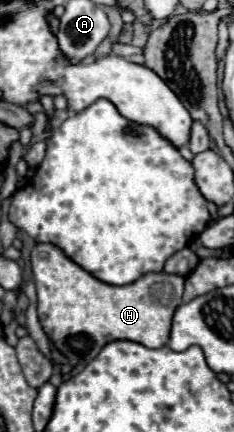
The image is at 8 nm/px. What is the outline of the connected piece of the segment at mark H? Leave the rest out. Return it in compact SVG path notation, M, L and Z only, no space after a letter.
M37 244L33 248L31 268L37 284L39 322L51 346L67 358L75 362L91 360L113 340L131 340L147 348L161 348L167 344L173 312L181 304L181 276L159 272L145 274L127 286L111 286L93 278L53 244Z

